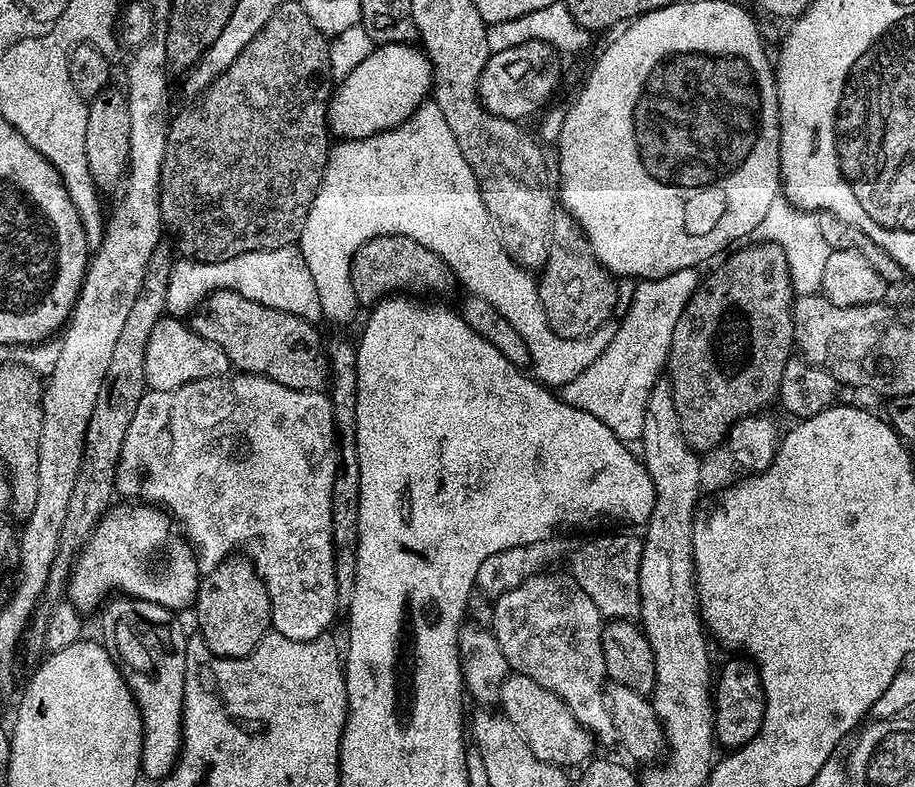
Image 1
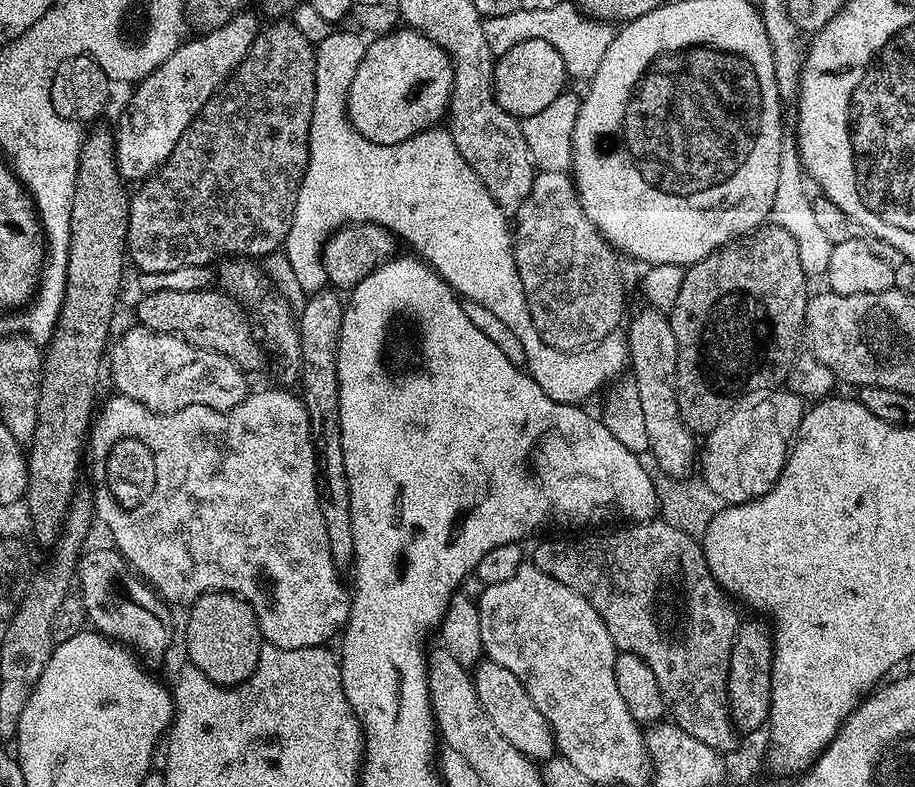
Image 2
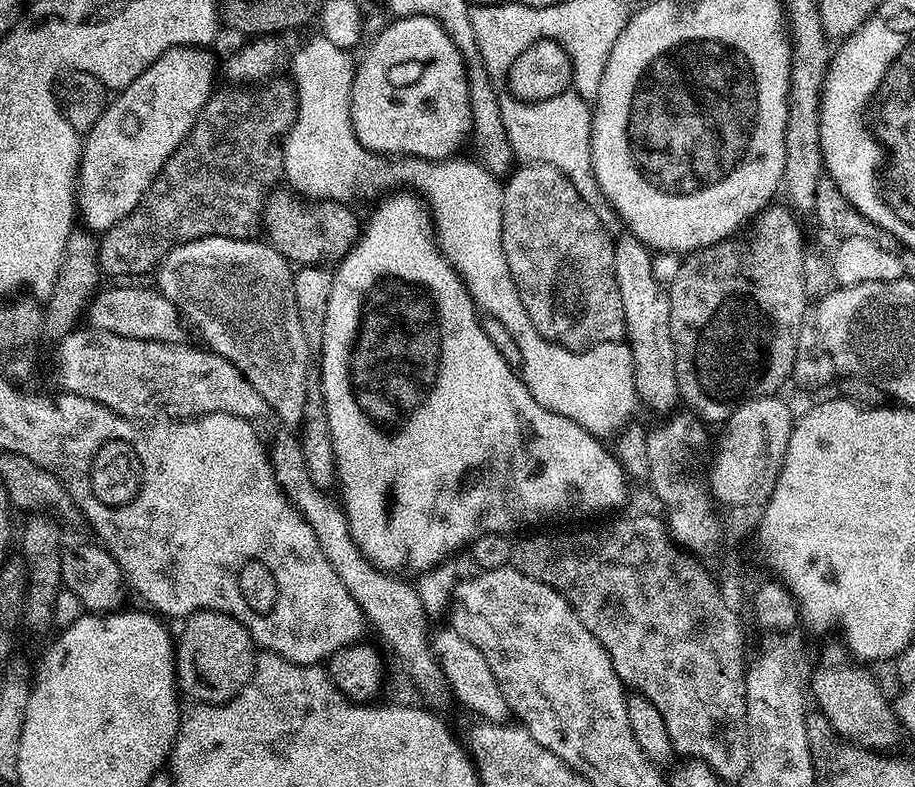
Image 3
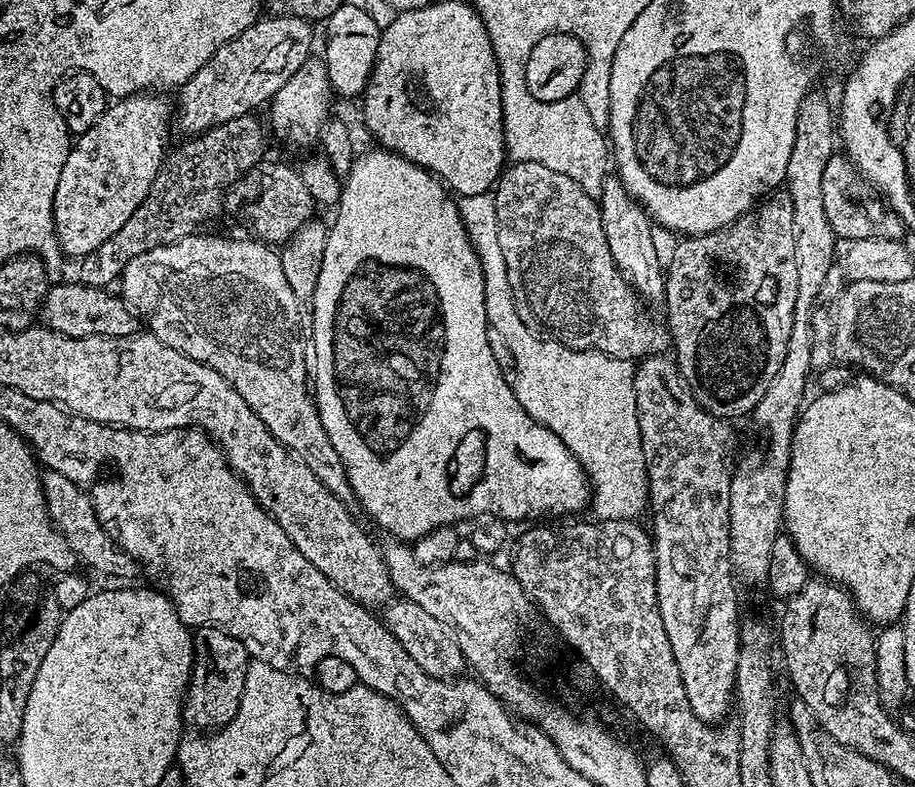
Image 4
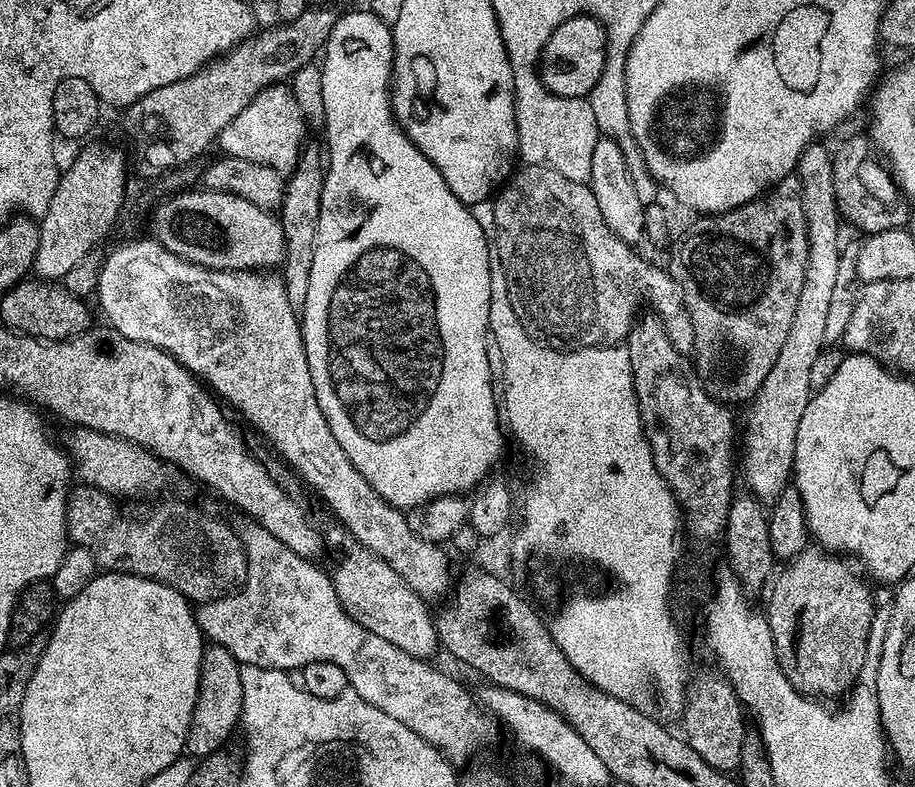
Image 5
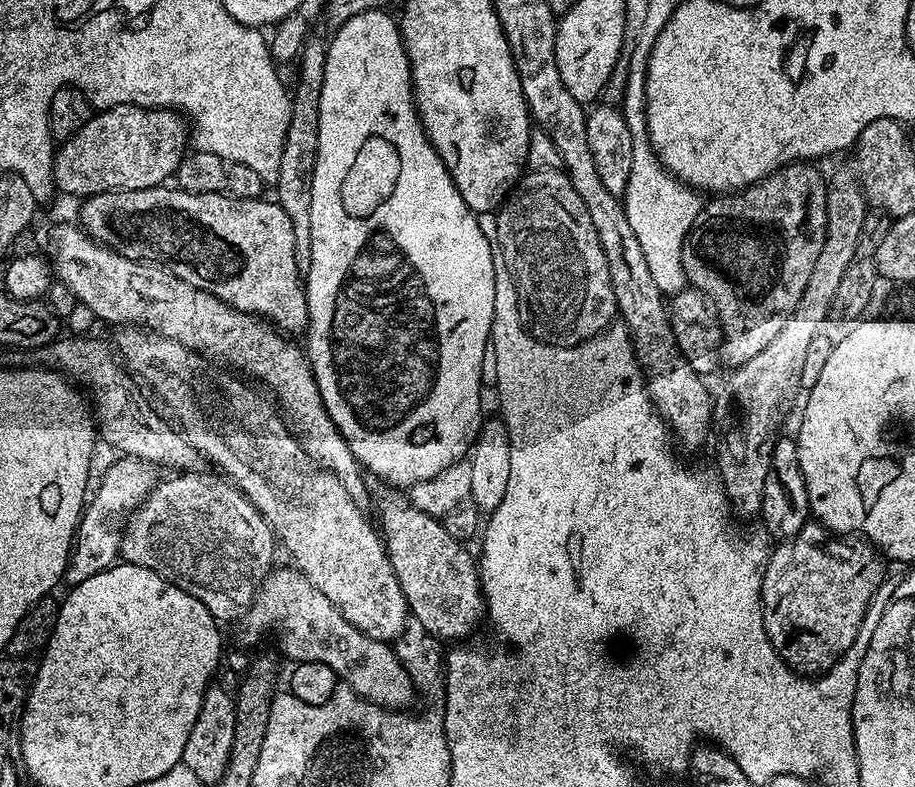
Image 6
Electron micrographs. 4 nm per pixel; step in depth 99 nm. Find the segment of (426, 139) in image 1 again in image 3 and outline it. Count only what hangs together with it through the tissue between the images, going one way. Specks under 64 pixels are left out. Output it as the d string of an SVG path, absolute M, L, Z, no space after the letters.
M323 34L306 41L293 56L291 53L290 80L296 90L296 119L283 142L283 179L292 183L291 191L312 202L352 202L355 196L372 196L397 186L415 190L426 202L440 253L448 257L477 309L502 322L517 342L522 354L518 371L530 394L534 394L534 402L578 422L591 436L615 437L638 409L631 348L615 340L585 352L571 352L534 330L502 250L501 181L472 158L423 160L405 156L387 160L362 147L352 129L350 104L344 104L344 92L340 92L340 76L354 78L356 73L348 72L348 68L356 69L355 59L348 64L353 58L349 49L334 46Z

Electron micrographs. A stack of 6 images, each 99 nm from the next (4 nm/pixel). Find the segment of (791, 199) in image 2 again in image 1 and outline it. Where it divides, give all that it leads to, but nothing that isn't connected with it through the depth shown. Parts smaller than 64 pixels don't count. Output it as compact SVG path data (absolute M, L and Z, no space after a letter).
M781 195L774 198L774 203L768 207L762 222L758 222L754 236L757 241L765 244L782 246L782 254L786 254L786 266L790 270L792 290L796 296L814 296L820 292L826 258L830 258L832 248L826 246L815 214L795 208Z

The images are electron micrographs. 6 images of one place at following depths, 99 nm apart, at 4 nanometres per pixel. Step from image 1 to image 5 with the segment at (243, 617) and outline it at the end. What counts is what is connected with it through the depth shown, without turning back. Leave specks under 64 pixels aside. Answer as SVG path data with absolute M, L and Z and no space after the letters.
M209 643L202 654L198 698L194 714L190 718L187 751L193 752L196 758L203 758L219 752L229 743L232 731L237 731L244 714L244 681L242 666L232 657L230 650Z

